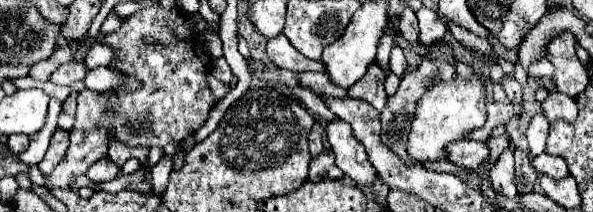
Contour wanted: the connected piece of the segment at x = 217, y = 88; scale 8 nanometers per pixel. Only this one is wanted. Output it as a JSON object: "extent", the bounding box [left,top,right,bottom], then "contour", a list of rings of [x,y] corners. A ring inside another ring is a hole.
{"extent":[207,74,229,100],"contour":[[[207,74],[207,84],[209,84],[209,88],[211,88],[211,92],[213,92],[215,100],[225,98],[225,94],[229,92],[229,86],[227,86],[227,84],[223,84],[223,82],[219,82],[219,80],[217,80],[215,76],[211,76],[211,74]]]}

